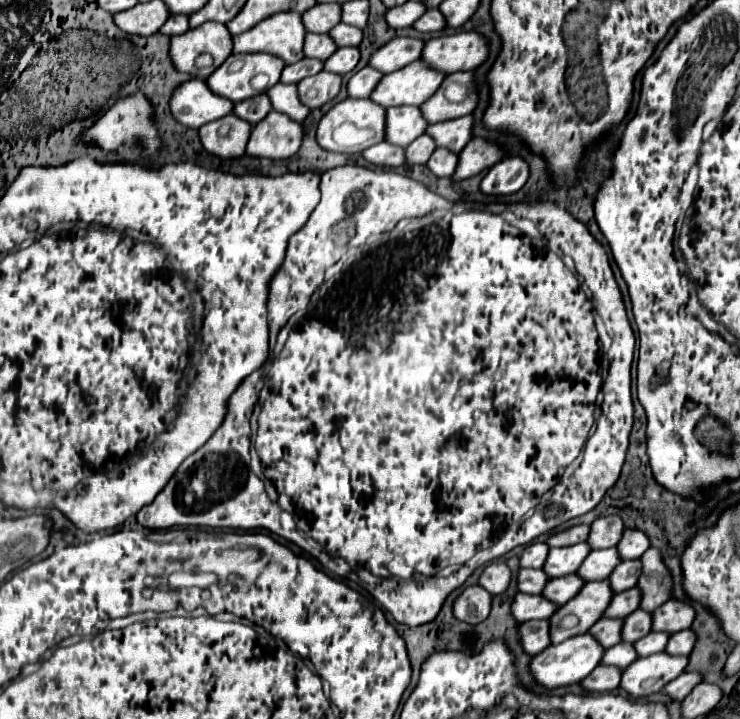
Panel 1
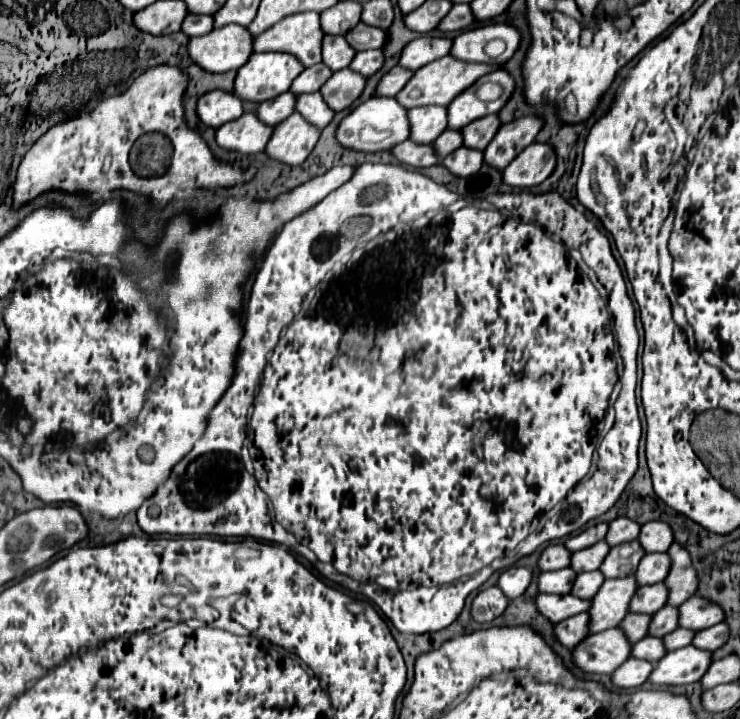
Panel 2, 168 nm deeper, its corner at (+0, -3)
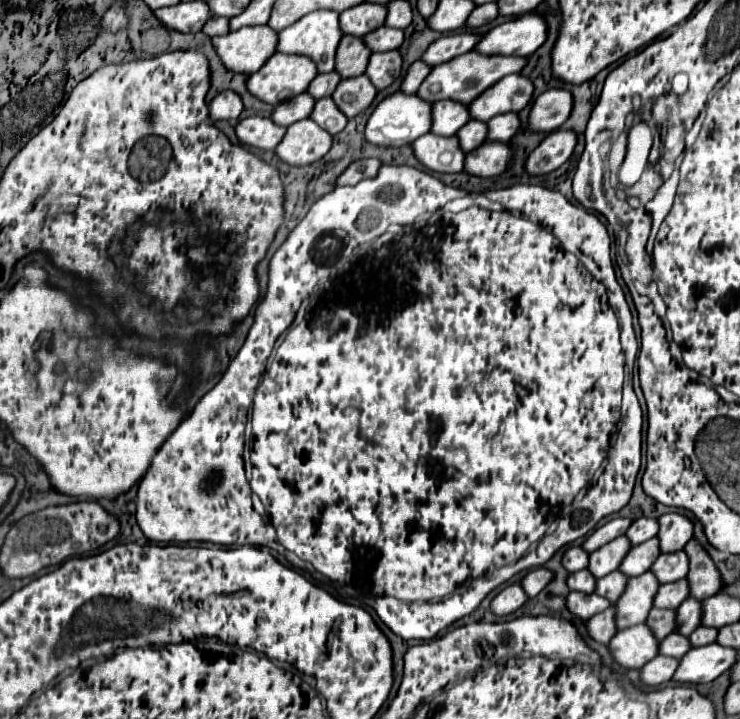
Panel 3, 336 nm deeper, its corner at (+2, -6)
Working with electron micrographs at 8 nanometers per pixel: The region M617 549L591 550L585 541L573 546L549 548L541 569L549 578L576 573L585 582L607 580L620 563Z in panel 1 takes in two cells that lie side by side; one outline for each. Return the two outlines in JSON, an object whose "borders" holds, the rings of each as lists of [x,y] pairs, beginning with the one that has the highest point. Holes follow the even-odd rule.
{"borders":[[[[585,541],[573,546],[549,548],[541,569],[549,578],[559,578],[577,572],[580,563],[591,552]]],[[[605,548],[601,550],[591,550],[576,573],[585,582],[607,580],[611,570],[620,563],[617,549]]]]}

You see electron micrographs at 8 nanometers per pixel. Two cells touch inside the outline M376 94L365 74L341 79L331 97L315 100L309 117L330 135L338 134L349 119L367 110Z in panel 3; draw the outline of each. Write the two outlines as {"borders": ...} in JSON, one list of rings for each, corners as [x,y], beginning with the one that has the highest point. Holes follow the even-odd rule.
{"borders":[[[[362,74],[341,79],[331,97],[340,112],[343,112],[348,119],[352,119],[367,110],[376,94],[377,89],[374,84]]],[[[324,97],[315,100],[313,111],[310,113],[311,120],[318,124],[320,128],[326,130],[330,135],[340,133],[346,127],[348,118],[340,112],[332,97]]]]}

